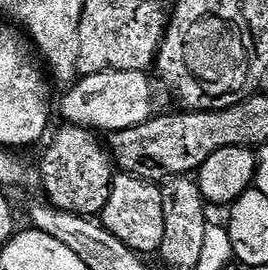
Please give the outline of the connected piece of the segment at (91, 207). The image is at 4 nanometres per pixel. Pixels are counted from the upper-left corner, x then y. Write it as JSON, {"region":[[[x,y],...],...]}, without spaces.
{"region":[[[62,126],[62,129],[49,137],[50,145],[40,159],[42,173],[41,191],[45,199],[60,211],[74,212],[76,215],[97,217],[108,206],[108,194],[116,175],[111,157],[107,155],[105,143],[97,140],[89,128]]]}

